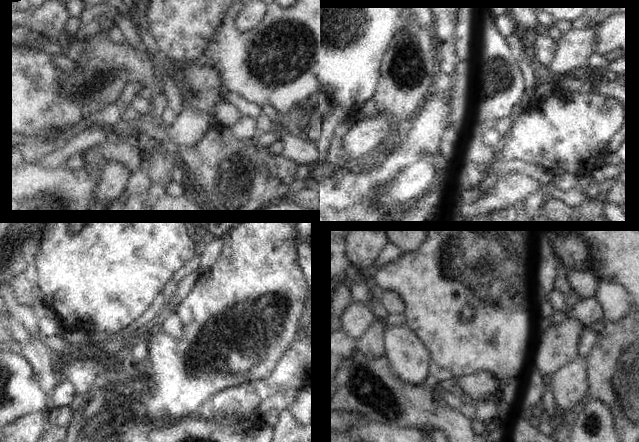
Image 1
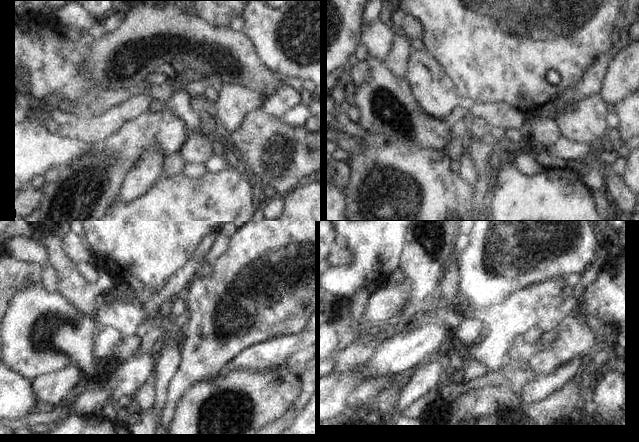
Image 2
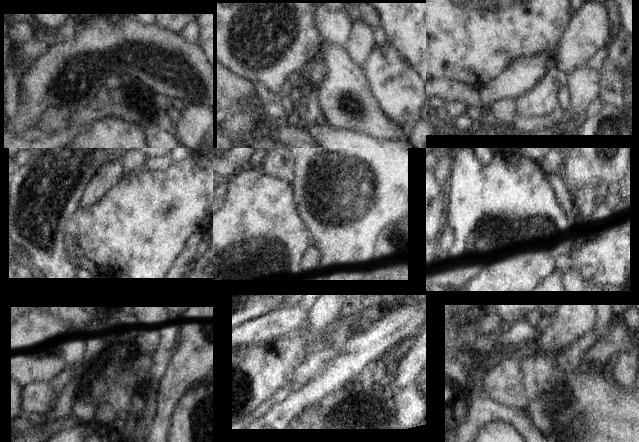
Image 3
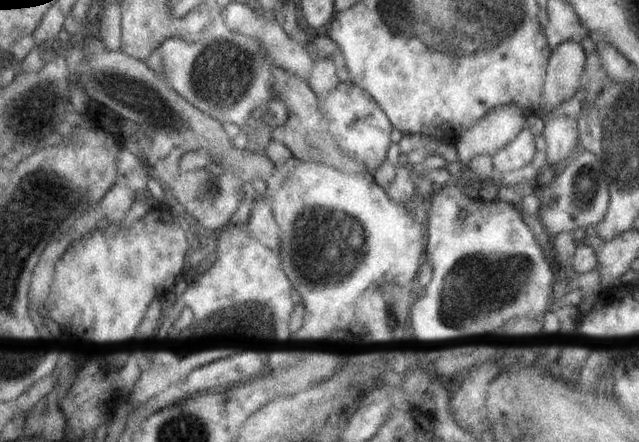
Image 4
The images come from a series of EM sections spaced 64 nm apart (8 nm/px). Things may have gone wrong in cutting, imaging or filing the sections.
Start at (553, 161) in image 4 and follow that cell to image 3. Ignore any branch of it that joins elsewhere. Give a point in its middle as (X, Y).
(585, 85)

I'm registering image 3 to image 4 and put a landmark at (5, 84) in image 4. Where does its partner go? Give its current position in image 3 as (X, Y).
(39, 55)

